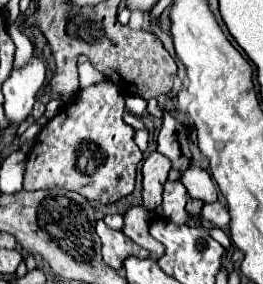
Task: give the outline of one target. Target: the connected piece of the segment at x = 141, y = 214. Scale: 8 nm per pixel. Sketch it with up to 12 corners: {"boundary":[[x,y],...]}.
{"boundary":[[129,208],[123,232],[153,258],[165,254],[165,246],[149,234],[149,210]]}

